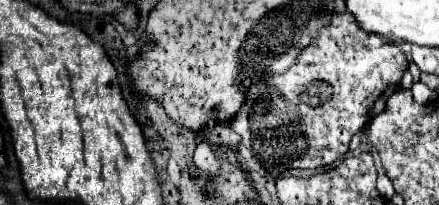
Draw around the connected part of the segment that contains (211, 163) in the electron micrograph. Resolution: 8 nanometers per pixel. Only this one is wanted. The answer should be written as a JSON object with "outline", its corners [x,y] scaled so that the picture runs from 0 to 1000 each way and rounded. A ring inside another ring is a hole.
{"outline":[[[458,678],[449,688],[449,727],[444,727],[444,766],[440,766],[444,805],[467,834],[472,854],[490,854],[499,834],[499,776],[494,776],[494,746],[481,727],[476,688],[472,678]]]}

